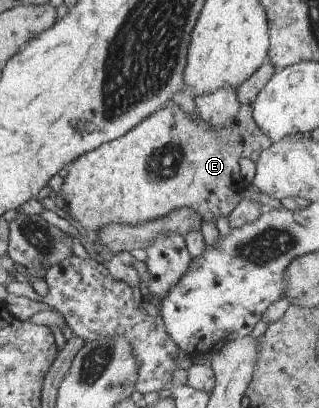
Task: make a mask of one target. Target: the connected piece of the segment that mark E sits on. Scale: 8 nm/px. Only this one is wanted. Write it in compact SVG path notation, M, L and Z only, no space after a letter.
M170 103L131 128L127 134L78 156L72 162L59 193L65 200L67 218L69 215L85 230L95 232L112 223L137 226L151 222L183 206L193 208L201 214L203 221L217 224L219 218L228 218L233 212L246 185L240 174L239 158L248 157L255 162L271 145L271 140L255 124L250 104L241 105L237 118L229 120L227 126L213 128L202 122L200 117L193 118L189 112L183 112L179 105Z

